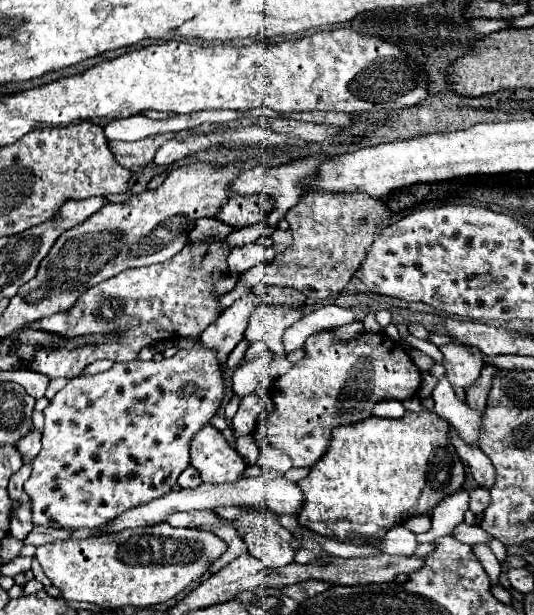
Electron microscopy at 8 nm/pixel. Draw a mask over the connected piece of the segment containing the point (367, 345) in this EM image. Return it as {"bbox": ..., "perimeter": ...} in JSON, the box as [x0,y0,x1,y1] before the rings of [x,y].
{"bbox":[255,332,421,468],"perimeter":[[[319,332],[307,338],[305,342],[305,358],[295,362],[295,366],[279,376],[273,382],[273,412],[267,414],[263,426],[255,432],[257,444],[263,442],[283,450],[295,468],[311,468],[329,448],[331,432],[337,426],[351,426],[357,424],[373,414],[373,406],[387,398],[387,400],[405,400],[417,394],[421,384],[421,372],[413,364],[413,360],[403,352],[397,342],[393,342],[387,334],[361,334],[351,342],[335,342],[331,332]]]}

